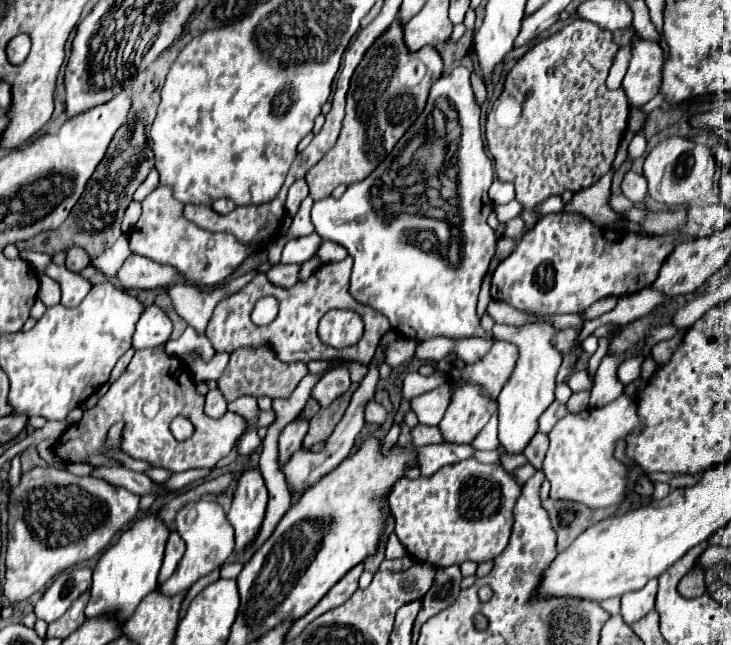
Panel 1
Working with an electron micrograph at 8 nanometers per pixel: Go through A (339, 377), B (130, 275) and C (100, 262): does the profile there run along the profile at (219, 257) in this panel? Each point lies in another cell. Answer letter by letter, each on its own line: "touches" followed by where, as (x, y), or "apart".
A: apart
B: touches (163, 264)
C: touches (128, 244)

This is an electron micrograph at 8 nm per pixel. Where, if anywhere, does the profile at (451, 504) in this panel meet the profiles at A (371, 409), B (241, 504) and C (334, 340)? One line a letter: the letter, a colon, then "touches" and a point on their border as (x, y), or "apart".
A: apart
B: apart
C: apart

